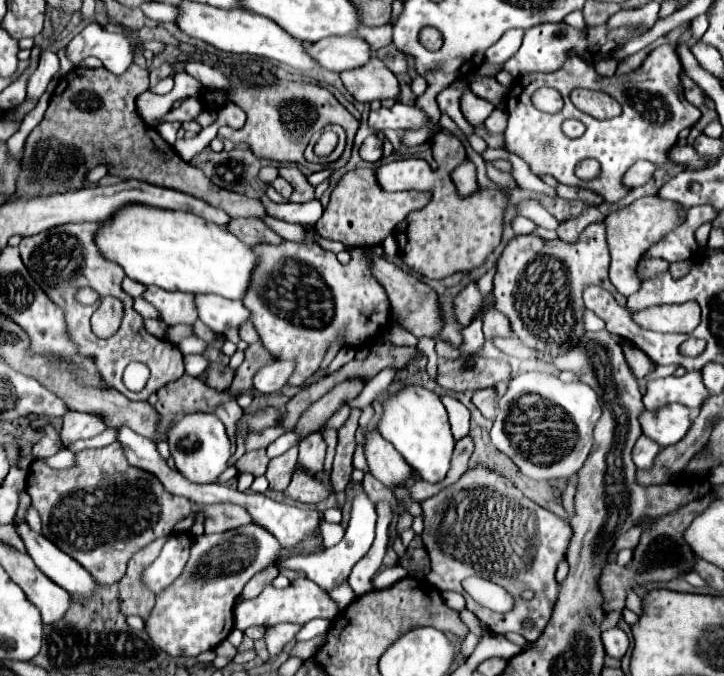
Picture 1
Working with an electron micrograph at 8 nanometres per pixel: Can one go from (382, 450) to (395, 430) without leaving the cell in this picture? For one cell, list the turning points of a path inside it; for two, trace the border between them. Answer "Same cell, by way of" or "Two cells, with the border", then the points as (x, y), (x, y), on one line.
Two cells, with the border (378, 431), (416, 471), (417, 478)

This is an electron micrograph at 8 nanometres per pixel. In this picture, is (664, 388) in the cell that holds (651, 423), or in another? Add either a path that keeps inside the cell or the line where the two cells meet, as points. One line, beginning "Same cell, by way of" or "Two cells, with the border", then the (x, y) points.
Two cells, with the border (645, 409), (657, 412), (664, 406), (676, 403), (683, 404), (693, 411)

